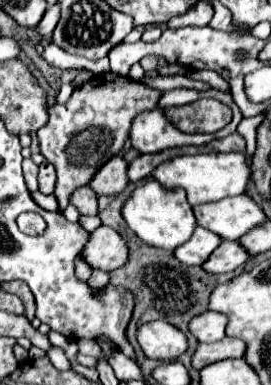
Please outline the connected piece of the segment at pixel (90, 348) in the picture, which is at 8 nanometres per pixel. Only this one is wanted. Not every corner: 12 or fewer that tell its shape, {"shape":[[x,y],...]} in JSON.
{"shape":[[79,339],[79,353],[101,358],[95,339]]}

